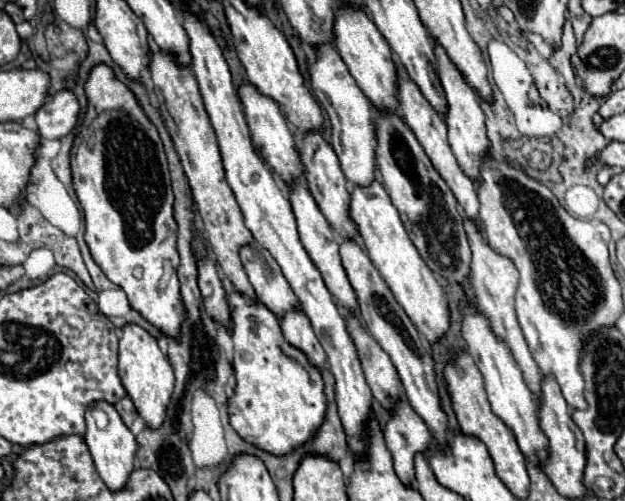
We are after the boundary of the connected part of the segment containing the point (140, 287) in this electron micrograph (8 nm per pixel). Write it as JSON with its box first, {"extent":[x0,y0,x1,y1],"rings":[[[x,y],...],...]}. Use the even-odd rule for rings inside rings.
{"extent":[71,63,185,337],"rings":[[[99,63],[91,69],[85,81],[85,95],[87,113],[71,149],[73,187],[85,213],[85,243],[107,279],[127,293],[129,305],[137,309],[149,323],[157,325],[165,335],[177,337],[179,325],[185,319],[185,309],[179,299],[179,281],[175,275],[179,265],[175,247],[177,225],[173,219],[173,191],[161,137],[157,127],[141,109],[135,93],[125,83],[115,79],[115,73],[109,65]],[[167,261],[173,273],[165,279]]]}

